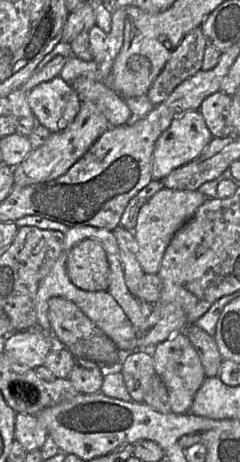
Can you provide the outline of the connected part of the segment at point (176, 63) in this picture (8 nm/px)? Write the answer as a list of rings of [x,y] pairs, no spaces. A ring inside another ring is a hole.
[[[200,27],[183,38],[147,93],[152,104],[156,106],[165,101],[182,82],[202,70],[207,45]]]

